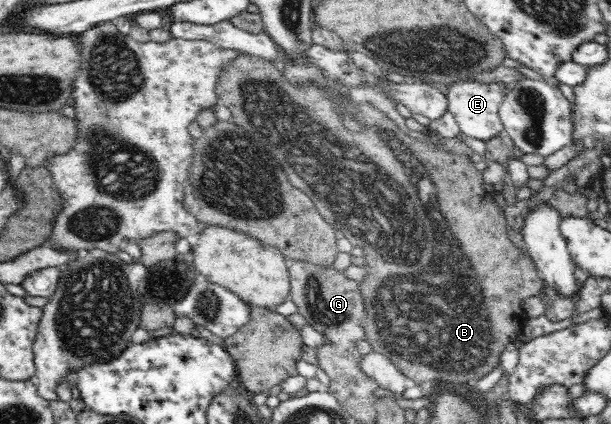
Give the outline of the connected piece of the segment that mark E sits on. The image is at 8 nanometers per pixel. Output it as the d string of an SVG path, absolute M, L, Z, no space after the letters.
M458 80L450 84L448 98L448 111L453 114L459 124L460 132L475 139L486 139L495 137L504 130L503 122L499 115L499 108L505 97L504 86L495 83L482 83L481 81Z

